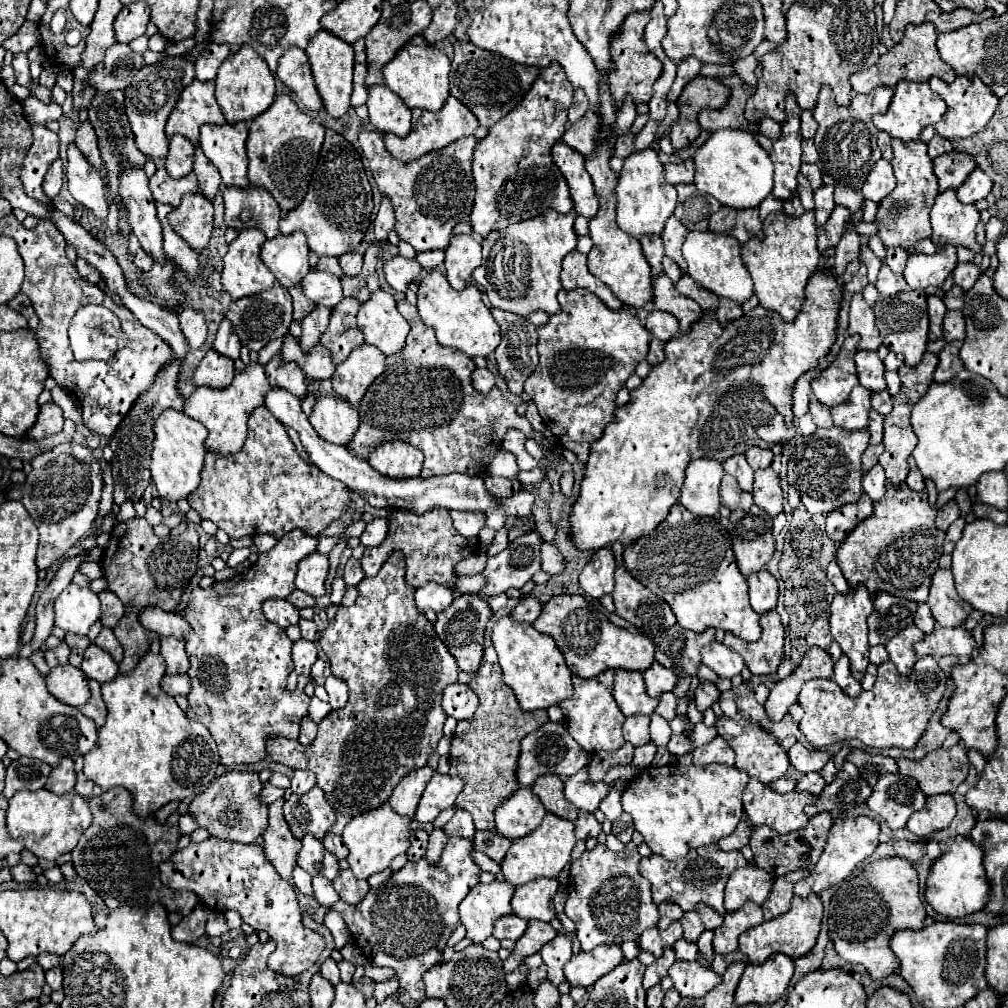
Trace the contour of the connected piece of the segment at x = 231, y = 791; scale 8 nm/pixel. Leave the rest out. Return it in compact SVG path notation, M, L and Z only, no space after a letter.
M228 771L220 775L214 783L206 787L200 795L190 803L190 813L196 817L198 825L208 829L210 835L218 839L238 841L238 843L254 843L258 835L264 833L268 825L268 807L258 801L262 783L258 773L254 771Z

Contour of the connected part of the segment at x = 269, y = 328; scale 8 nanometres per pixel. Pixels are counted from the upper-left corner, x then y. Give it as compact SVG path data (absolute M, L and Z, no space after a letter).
M276 281L274 287L266 293L260 295L252 295L252 297L242 297L238 301L232 301L226 319L232 321L234 331L238 333L242 345L246 343L246 347L250 351L260 351L270 339L276 337L284 337L288 333L288 327L292 323L292 297L288 295L288 291Z

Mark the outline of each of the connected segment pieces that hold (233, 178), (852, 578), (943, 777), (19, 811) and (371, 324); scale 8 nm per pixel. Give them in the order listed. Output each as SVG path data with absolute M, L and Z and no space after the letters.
M246 123L200 127L200 147L204 155L220 171L224 185L236 185L242 189L250 187L246 175L246 165L248 165L246 137L248 137Z
M888 483L886 495L874 503L874 513L860 521L836 551L836 561L850 587L866 585L874 597L886 591L894 597L904 597L924 603L938 559L942 557L944 531L934 525L936 509L930 507L926 493L912 491L906 483L894 487Z
M962 743L950 749L936 749L920 761L896 759L900 773L918 781L924 795L954 793L968 775L968 757Z
M46 789L38 791L16 791L10 799L10 807L6 811L6 827L12 839L24 843L28 851L36 857L44 857L54 861L62 853L70 853L76 847L84 829L92 823L92 813L88 809L88 801L76 793L54 795Z
M382 289L372 293L372 297L362 303L356 319L366 343L378 347L384 355L400 351L410 331L408 323L396 309L394 297Z

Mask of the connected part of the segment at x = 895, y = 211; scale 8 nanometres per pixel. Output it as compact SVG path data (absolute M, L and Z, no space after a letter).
M892 139L892 149L894 149L894 175L898 179L896 189L886 195L878 203L878 213L876 213L876 227L878 227L878 237L884 243L884 247L902 247L904 251L910 251L916 247L918 241L930 237L930 209L932 203L938 195L938 183L936 175L932 171L932 159L926 153L926 143L922 141L902 141L902 139Z

